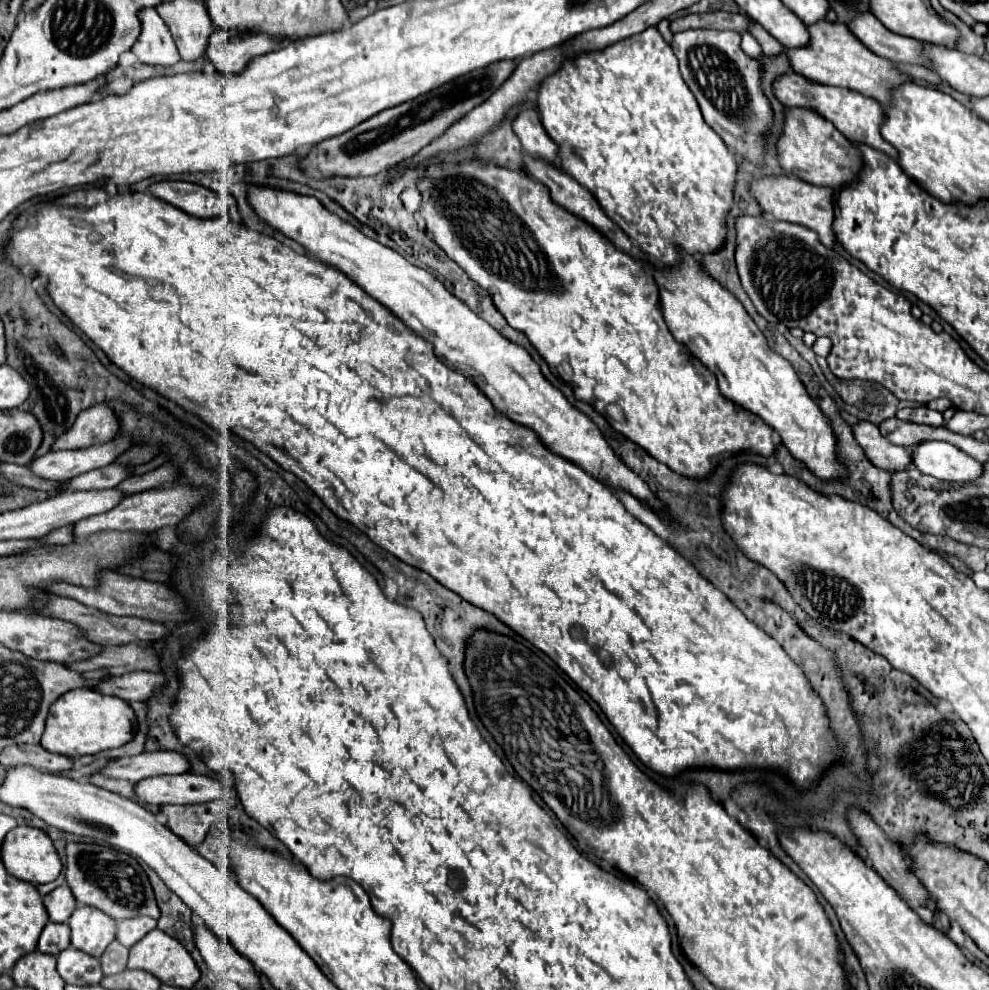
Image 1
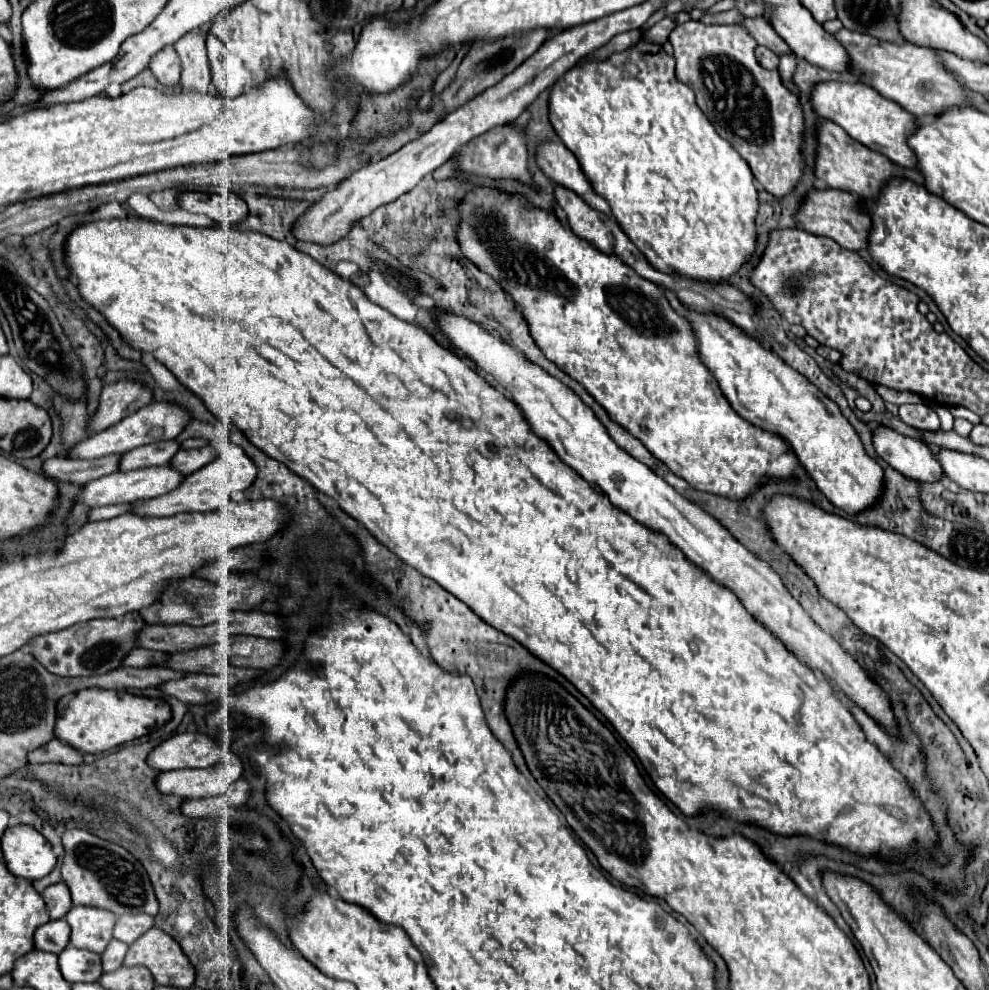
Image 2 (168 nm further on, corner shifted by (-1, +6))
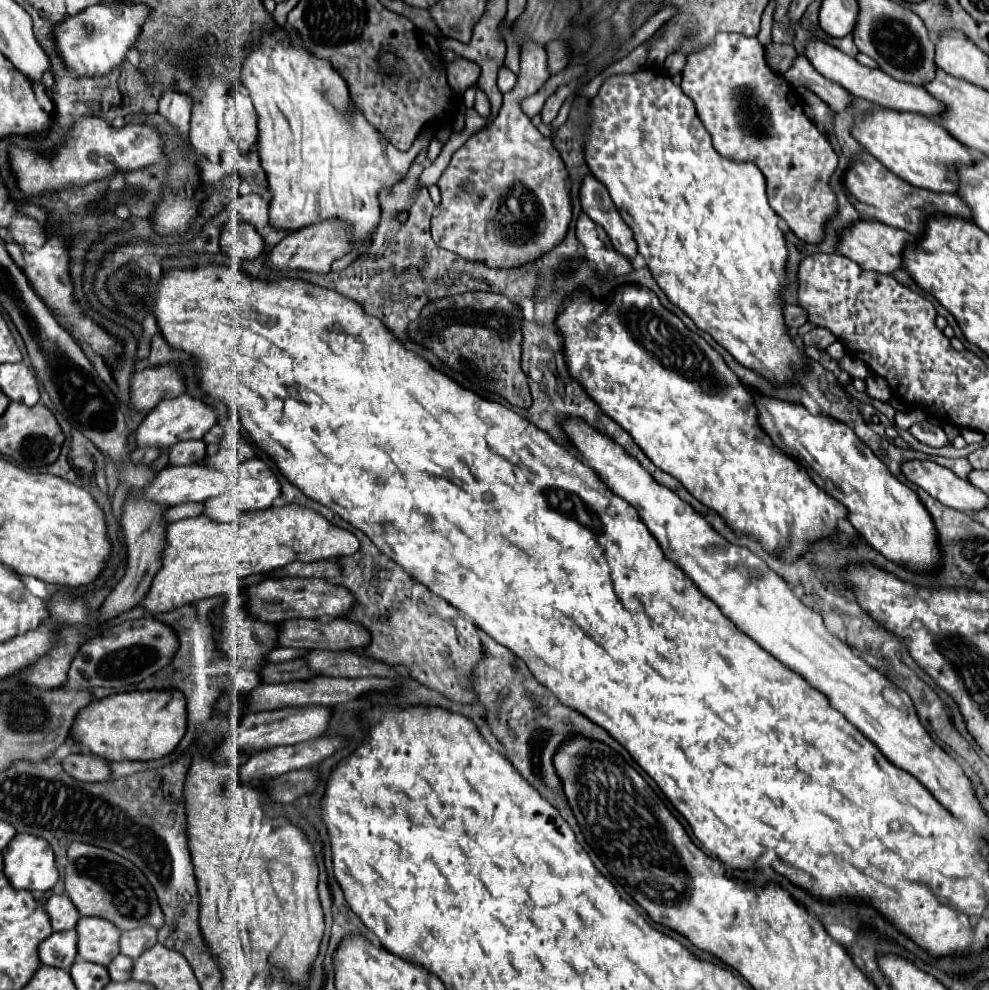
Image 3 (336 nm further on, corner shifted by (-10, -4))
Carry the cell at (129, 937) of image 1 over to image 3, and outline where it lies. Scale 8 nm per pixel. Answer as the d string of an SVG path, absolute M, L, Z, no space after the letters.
M140 927L124 931L120 937L120 953L136 959L144 949L156 945L156 927Z

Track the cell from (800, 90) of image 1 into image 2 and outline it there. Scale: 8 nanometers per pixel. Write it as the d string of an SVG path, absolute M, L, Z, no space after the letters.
M839 81L821 83L813 89L811 101L813 101L817 115L843 127L849 133L849 137L853 137L855 141L863 143L871 151L877 151L877 153L889 157L899 167L917 169L917 157L915 157L913 149L907 145L907 137L919 127L919 119L915 115L911 115L909 111L905 111L895 101L885 99L881 93L877 93L867 83L861 83L861 81L857 81L857 83L839 83Z

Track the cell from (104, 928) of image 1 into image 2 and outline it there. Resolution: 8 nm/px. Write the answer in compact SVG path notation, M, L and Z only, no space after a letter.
M71 907L65 919L71 927L71 945L77 949L103 953L113 937L115 915L107 909Z

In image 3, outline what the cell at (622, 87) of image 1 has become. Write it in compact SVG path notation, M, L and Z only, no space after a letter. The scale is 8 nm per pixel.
M646 67L642 71L628 73L628 75L610 75L602 83L598 95L590 101L590 121L588 121L588 127L584 131L584 137L586 137L584 159L590 167L590 173L600 183L606 185L606 189L610 193L614 205L618 207L622 219L626 221L626 225L634 233L634 239L638 243L638 253L646 259L646 265L648 265L652 277L656 279L660 289L668 295L668 299L674 305L678 305L696 323L698 329L708 331L738 363L742 363L750 369L756 369L764 377L782 383L782 381L790 381L792 375L802 371L804 369L804 353L802 353L802 347L788 335L788 331L784 327L780 293L778 293L784 285L784 265L786 265L784 233L778 225L778 215L768 205L766 181L764 181L764 175L760 173L760 169L750 161L734 161L734 159L720 155L712 147L712 137L702 127L692 99L688 99L682 93L682 89L678 85L674 85L674 81L662 69L656 69L656 67Z

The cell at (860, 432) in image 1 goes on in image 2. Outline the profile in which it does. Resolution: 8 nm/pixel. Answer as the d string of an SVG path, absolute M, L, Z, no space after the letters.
M877 427L873 431L873 445L883 461L909 479L935 483L943 477L939 461L923 441L905 437L889 427Z

